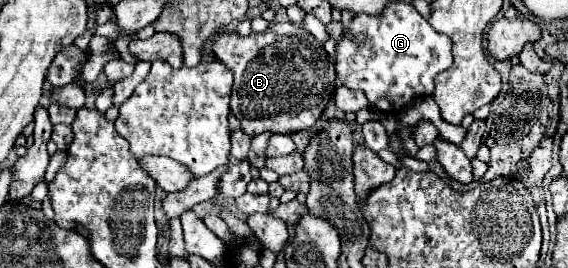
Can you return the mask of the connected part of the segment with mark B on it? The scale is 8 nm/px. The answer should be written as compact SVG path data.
M271 23L267 31L249 37L225 31L215 37L213 53L235 75L231 113L241 121L241 129L249 137L263 131L311 129L335 89L335 65L327 51L309 31L293 23Z

